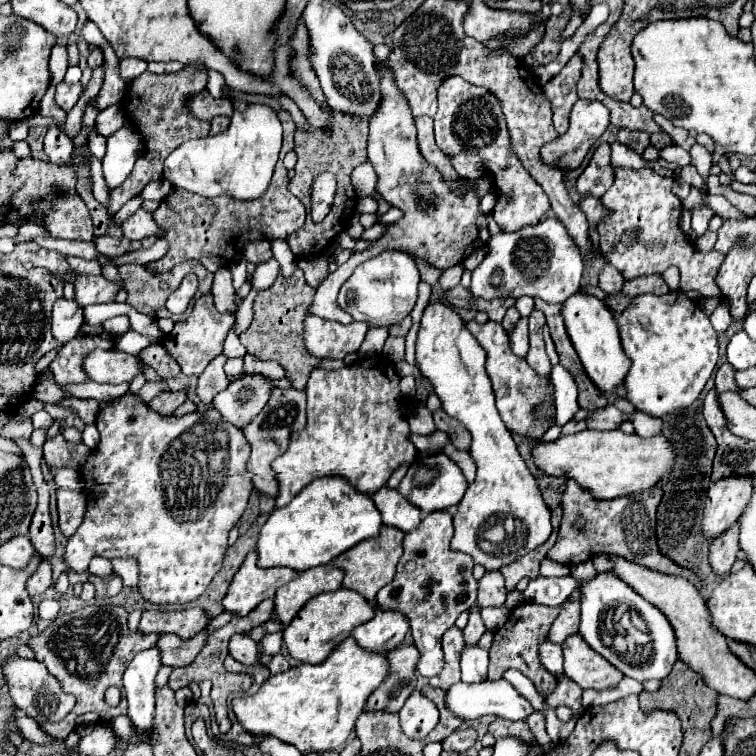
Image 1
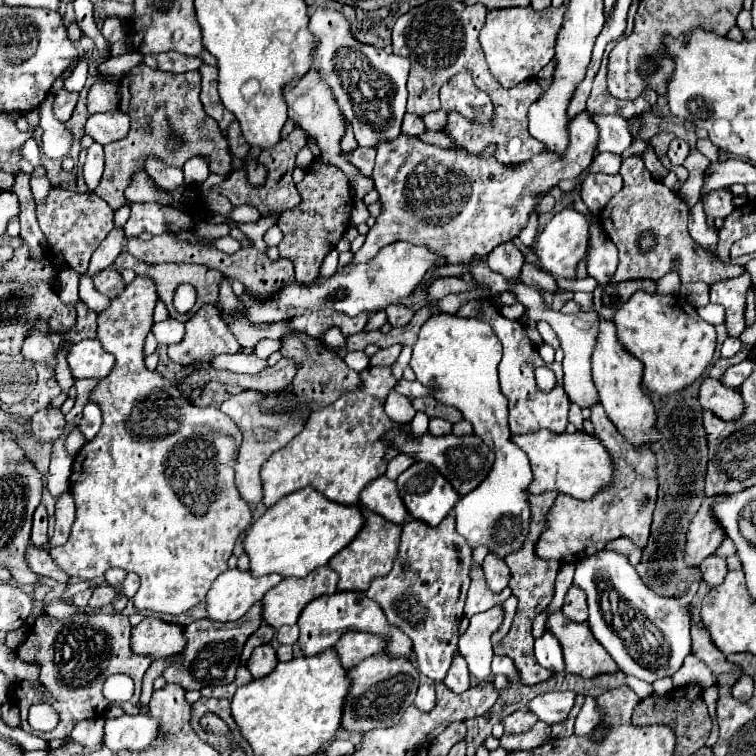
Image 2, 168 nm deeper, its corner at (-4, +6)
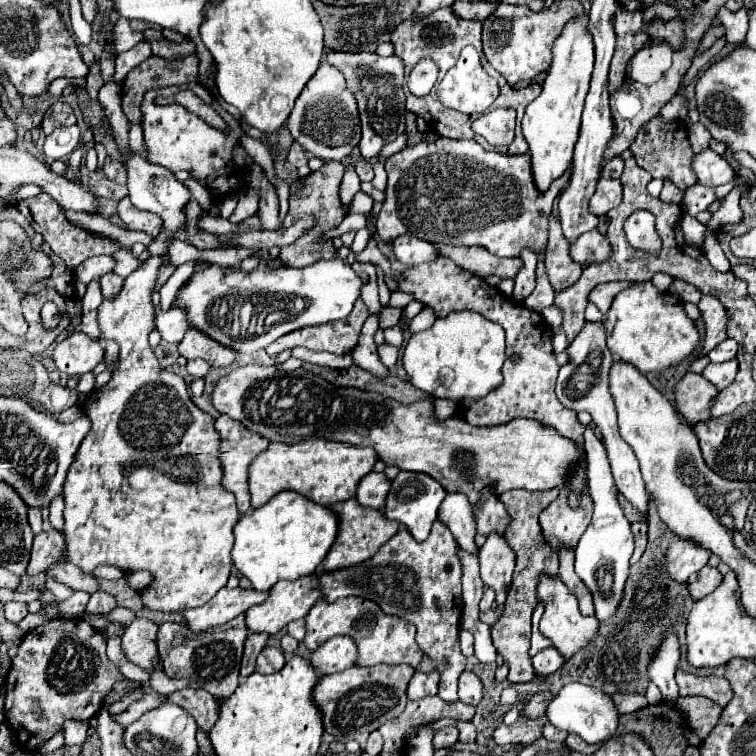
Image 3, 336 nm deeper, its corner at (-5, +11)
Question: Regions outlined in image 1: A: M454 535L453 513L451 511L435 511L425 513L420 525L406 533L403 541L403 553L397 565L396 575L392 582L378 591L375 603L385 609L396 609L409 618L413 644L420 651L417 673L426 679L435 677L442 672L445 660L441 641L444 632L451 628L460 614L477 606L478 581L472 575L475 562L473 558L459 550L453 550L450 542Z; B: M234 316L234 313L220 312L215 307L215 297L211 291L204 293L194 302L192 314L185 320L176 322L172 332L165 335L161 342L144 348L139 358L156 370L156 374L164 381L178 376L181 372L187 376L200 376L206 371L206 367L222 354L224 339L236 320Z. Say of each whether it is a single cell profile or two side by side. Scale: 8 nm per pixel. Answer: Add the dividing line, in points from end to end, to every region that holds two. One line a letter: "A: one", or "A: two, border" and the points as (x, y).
A: one
B: two, border (161, 341), (179, 365), (181, 371)

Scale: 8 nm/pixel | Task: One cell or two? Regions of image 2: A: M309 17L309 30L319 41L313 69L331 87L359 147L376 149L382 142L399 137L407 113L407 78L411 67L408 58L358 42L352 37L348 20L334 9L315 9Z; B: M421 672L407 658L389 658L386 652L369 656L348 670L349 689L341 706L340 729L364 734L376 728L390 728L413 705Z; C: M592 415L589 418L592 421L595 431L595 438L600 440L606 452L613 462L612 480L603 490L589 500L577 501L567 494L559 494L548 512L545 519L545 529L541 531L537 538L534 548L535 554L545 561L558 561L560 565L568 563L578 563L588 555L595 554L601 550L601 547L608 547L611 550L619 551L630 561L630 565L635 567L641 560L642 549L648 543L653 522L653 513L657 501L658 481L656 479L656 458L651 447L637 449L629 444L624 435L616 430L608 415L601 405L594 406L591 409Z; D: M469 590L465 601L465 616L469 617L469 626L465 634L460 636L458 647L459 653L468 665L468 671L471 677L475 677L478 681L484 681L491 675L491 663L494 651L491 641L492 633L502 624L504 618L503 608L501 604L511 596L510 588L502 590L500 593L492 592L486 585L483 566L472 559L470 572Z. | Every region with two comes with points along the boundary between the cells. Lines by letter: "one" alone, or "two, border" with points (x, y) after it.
A: one
B: one
C: two, border (608, 546), (607, 544), (612, 539), (624, 536), (628, 537), (641, 549)
D: two, border (500, 606), (495, 605), (484, 611), (474, 613), (469, 617)

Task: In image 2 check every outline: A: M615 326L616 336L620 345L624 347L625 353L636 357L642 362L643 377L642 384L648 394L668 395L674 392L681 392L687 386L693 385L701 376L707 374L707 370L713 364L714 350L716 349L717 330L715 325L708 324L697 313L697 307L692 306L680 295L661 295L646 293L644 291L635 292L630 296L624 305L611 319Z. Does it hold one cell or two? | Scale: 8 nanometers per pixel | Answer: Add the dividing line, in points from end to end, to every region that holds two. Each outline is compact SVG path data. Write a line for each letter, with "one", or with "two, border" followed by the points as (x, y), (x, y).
A: one

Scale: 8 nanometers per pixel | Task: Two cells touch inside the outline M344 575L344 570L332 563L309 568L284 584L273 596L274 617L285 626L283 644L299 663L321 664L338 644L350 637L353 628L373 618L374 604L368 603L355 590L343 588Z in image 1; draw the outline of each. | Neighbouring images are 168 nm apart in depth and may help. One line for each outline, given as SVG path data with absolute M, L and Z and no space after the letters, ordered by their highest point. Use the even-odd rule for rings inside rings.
M332 563L300 572L297 578L288 581L273 596L274 617L286 627L308 600L322 593L339 590L344 575L344 570Z
M343 587L314 596L284 627L283 644L290 656L299 663L321 664L330 657L338 644L350 637L353 628L373 618L373 605L355 590Z

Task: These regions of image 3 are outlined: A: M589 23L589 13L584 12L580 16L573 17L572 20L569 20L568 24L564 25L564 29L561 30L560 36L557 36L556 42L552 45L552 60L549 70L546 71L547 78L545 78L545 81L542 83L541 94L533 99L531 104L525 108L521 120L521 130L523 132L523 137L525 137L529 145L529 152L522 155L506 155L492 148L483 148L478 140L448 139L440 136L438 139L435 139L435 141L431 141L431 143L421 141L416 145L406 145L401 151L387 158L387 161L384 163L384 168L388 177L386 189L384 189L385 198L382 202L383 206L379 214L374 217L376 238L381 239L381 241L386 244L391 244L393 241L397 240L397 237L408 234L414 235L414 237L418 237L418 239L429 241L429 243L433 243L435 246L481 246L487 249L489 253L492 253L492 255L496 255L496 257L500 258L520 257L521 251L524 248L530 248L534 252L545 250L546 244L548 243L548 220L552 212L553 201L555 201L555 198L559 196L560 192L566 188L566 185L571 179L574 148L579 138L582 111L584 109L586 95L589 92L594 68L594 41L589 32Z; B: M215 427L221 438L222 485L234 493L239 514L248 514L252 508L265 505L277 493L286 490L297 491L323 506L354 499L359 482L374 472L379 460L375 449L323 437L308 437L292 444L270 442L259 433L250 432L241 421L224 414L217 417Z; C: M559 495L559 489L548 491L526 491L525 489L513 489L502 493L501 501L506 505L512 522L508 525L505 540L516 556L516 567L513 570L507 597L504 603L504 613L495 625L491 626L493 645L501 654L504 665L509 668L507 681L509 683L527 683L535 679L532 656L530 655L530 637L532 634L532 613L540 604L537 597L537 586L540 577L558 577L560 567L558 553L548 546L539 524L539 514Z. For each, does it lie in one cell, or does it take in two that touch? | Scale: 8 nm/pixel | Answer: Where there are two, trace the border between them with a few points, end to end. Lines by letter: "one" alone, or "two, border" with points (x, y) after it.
A: two, border (529, 152), (533, 184), (539, 191), (545, 190), (570, 167)
B: two, border (270, 442), (252, 459), (248, 466), (248, 490), (252, 507)
C: one

